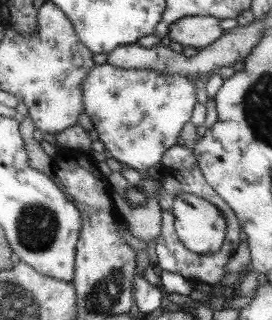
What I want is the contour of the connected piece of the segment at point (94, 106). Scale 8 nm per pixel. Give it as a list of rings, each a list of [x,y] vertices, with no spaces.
[[[109,62],[95,64],[83,81],[84,113],[90,116],[94,129],[99,134],[99,141],[106,147],[107,157],[112,157],[140,172],[156,166],[160,158],[178,142],[178,136],[184,124],[190,120],[192,110],[195,110],[196,88],[186,75],[176,73],[164,74],[163,71],[150,68],[124,69],[112,66]]]

